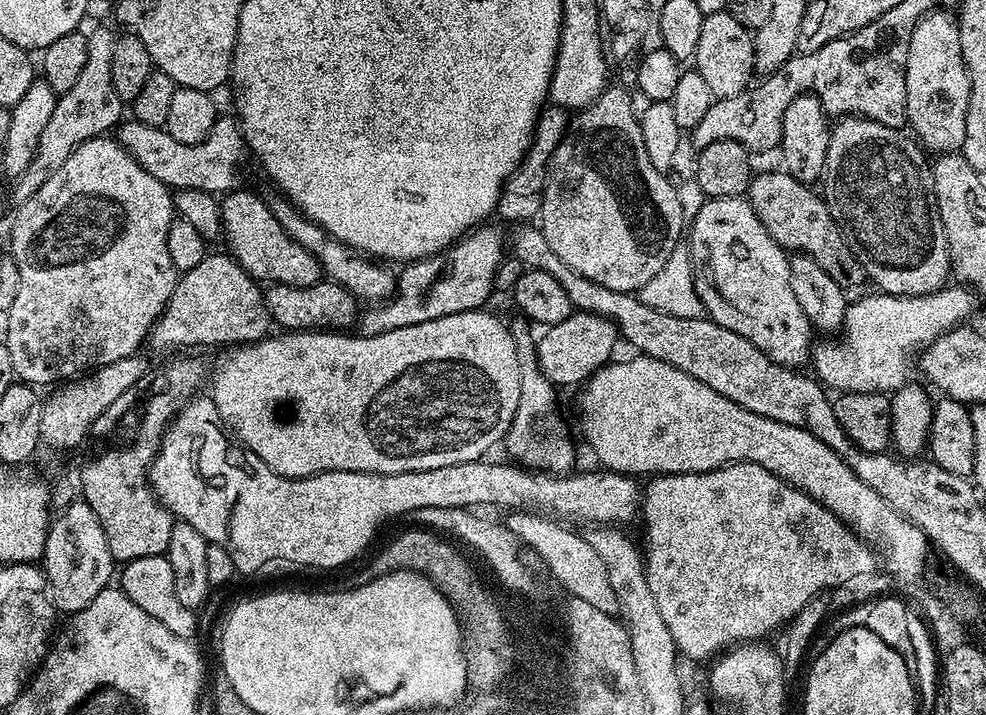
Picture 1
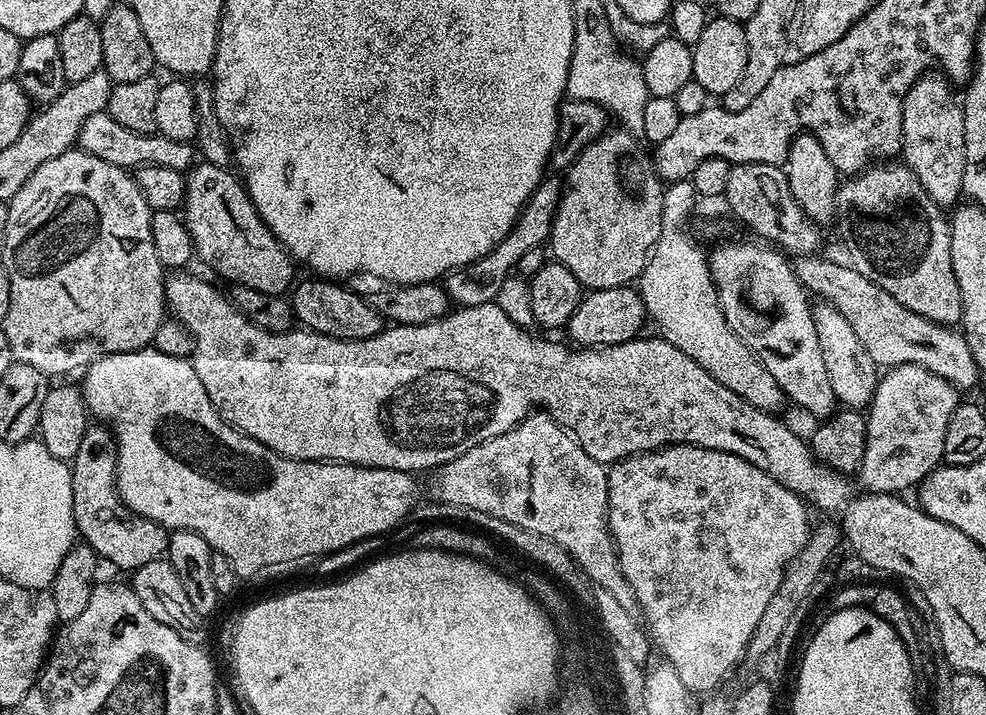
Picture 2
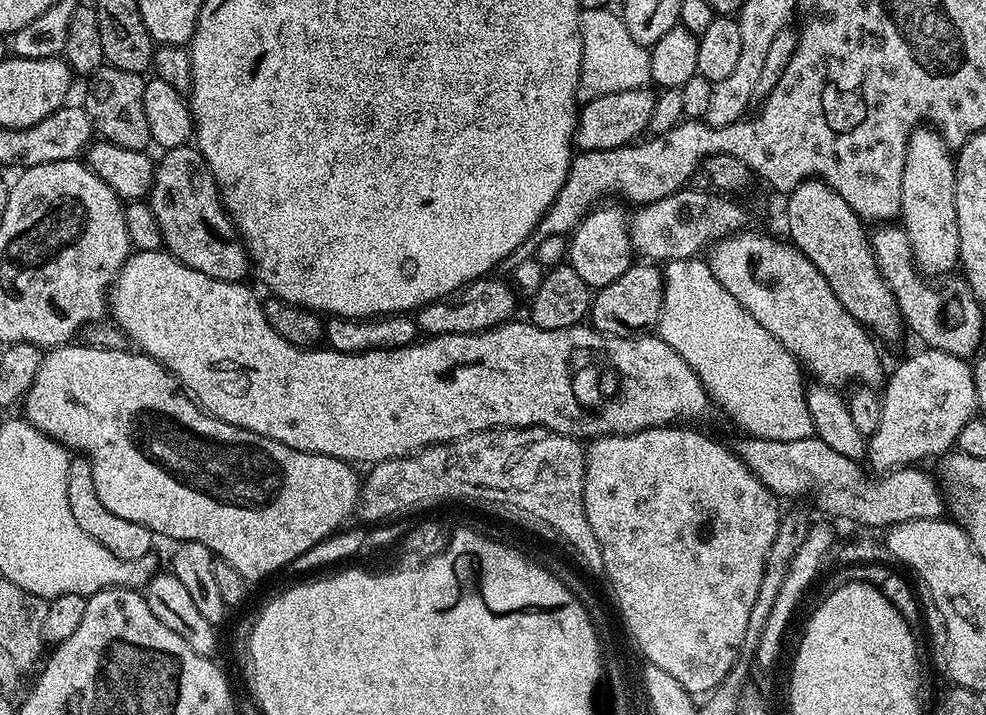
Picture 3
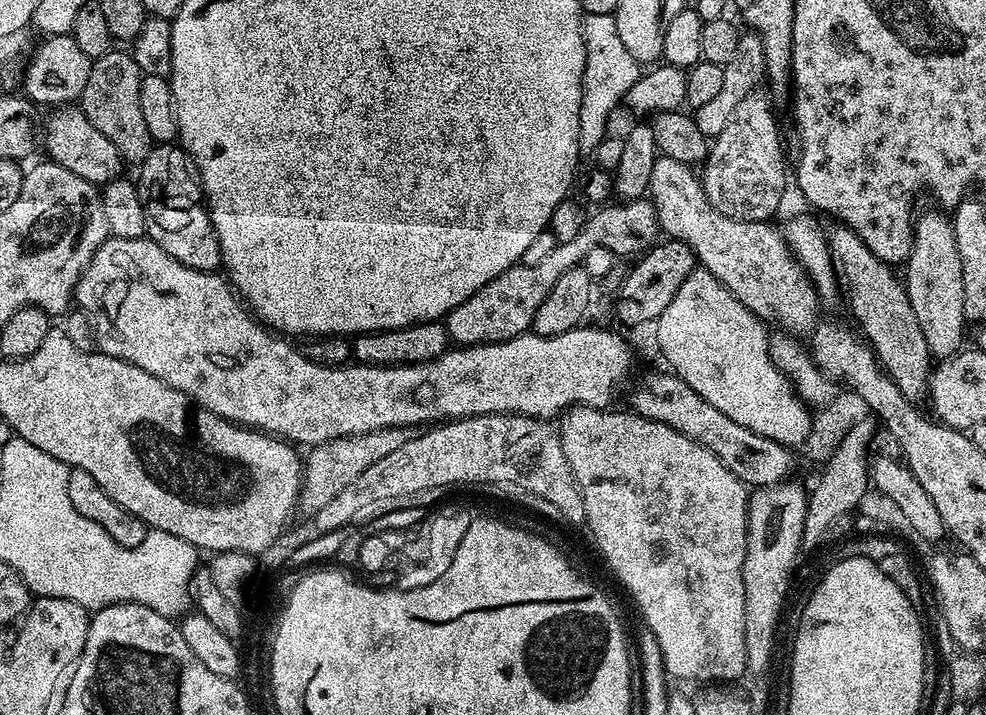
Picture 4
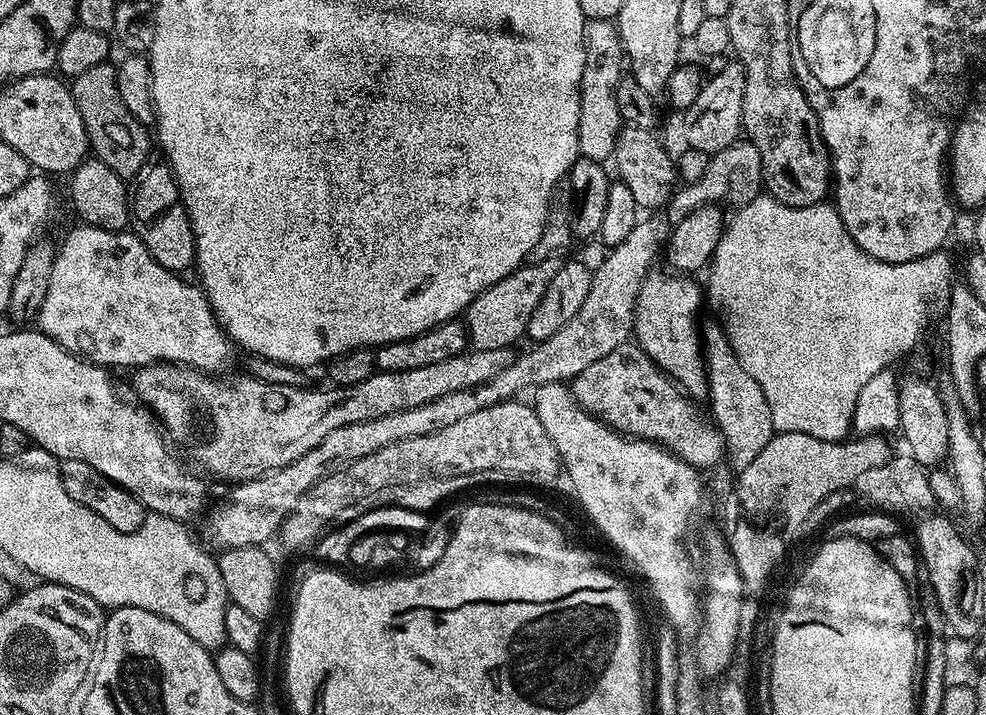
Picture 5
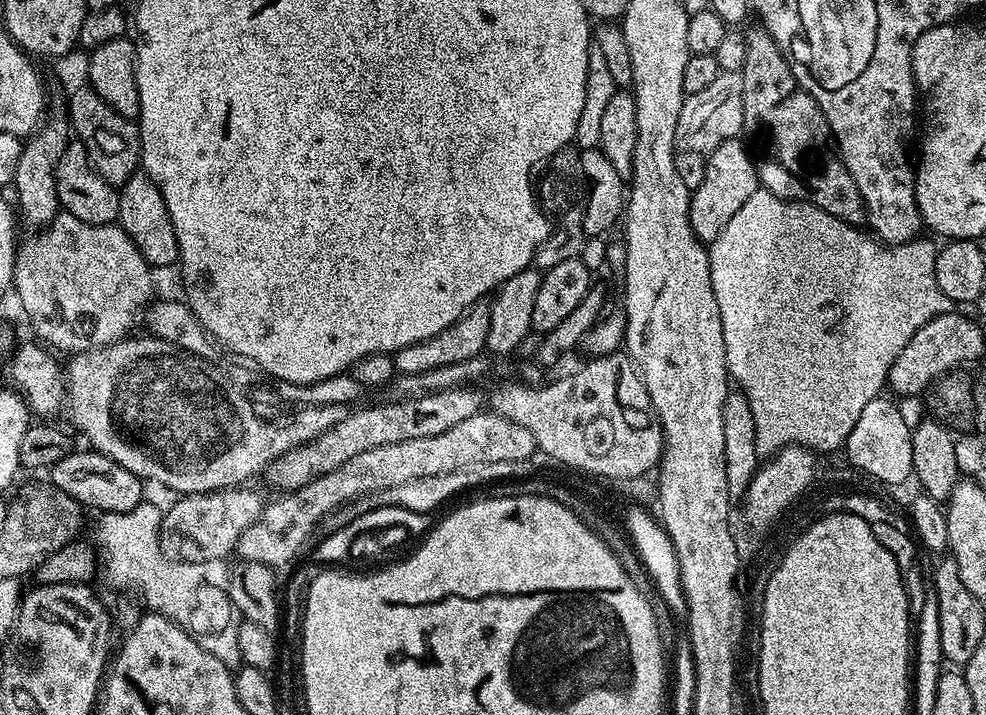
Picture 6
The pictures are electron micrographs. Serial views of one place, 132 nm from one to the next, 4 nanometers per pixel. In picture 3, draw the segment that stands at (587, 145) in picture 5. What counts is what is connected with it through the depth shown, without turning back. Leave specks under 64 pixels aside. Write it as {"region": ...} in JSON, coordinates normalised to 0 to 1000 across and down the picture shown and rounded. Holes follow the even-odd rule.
{"region":[[[614,8],[611,11],[594,11],[588,20],[588,52],[592,63],[590,64],[590,92],[588,94],[588,113],[586,115],[586,126],[584,127],[585,141],[595,143],[602,137],[611,137],[611,131],[623,131],[627,126],[643,126],[644,123],[654,122],[660,113],[661,99],[659,98],[659,81],[661,80],[660,71],[654,63],[643,59],[643,53],[639,49],[639,42],[635,42],[635,31],[632,21],[628,15],[622,14],[620,10]]]}

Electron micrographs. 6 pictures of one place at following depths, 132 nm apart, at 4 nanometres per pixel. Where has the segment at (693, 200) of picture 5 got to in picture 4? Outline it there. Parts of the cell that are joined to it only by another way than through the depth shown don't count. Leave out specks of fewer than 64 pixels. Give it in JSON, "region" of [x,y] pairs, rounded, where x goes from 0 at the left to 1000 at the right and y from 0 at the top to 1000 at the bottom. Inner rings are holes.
{"region":[[[774,122],[757,131],[757,137],[744,148],[732,187],[721,197],[717,222],[712,229],[712,256],[720,288],[724,288],[728,299],[736,299],[736,305],[779,310],[795,280],[795,262],[801,257],[801,246],[795,242],[791,179],[783,159],[783,144],[784,136]]]}

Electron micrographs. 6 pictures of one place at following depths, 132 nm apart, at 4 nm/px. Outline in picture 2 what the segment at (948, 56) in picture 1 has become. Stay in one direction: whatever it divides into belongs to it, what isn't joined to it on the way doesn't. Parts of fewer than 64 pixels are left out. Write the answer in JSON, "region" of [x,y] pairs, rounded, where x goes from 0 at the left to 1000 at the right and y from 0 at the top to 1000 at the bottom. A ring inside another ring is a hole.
{"region":[[[938,103],[919,131],[915,154],[916,228],[955,294],[965,292],[975,278],[976,238],[980,234],[978,154],[966,127],[967,119],[956,105]]]}

